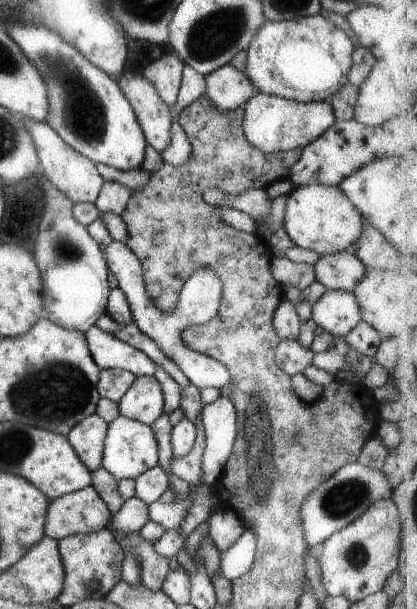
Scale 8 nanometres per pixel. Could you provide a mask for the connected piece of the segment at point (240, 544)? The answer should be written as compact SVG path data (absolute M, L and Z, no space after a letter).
M246 529L245 532L220 556L221 574L232 581L251 570L255 558L257 541L254 534Z

